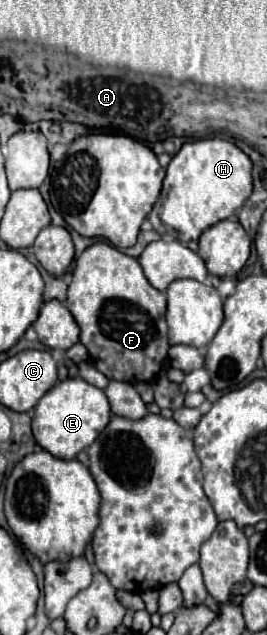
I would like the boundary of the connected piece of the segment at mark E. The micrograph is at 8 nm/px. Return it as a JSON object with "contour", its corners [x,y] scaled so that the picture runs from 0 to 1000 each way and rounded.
{"contour":[[[303,592],[251,595],[236,602],[213,602],[131,639],[124,655],[124,687],[139,699],[221,721],[281,721],[311,706],[341,702],[348,693],[386,680],[416,658],[408,630],[393,617],[333,602],[318,602]]]}

